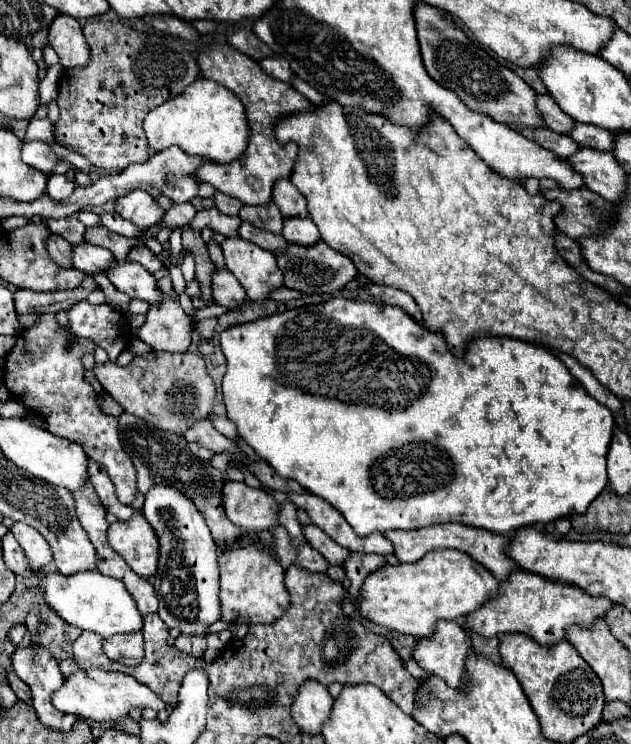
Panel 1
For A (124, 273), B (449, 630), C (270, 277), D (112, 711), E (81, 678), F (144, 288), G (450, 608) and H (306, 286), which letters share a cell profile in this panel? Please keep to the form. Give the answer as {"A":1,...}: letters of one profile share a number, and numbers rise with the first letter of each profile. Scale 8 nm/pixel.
{"A":1,"B":2,"C":3,"D":4,"E":4,"F":1,"G":5,"H":6}

